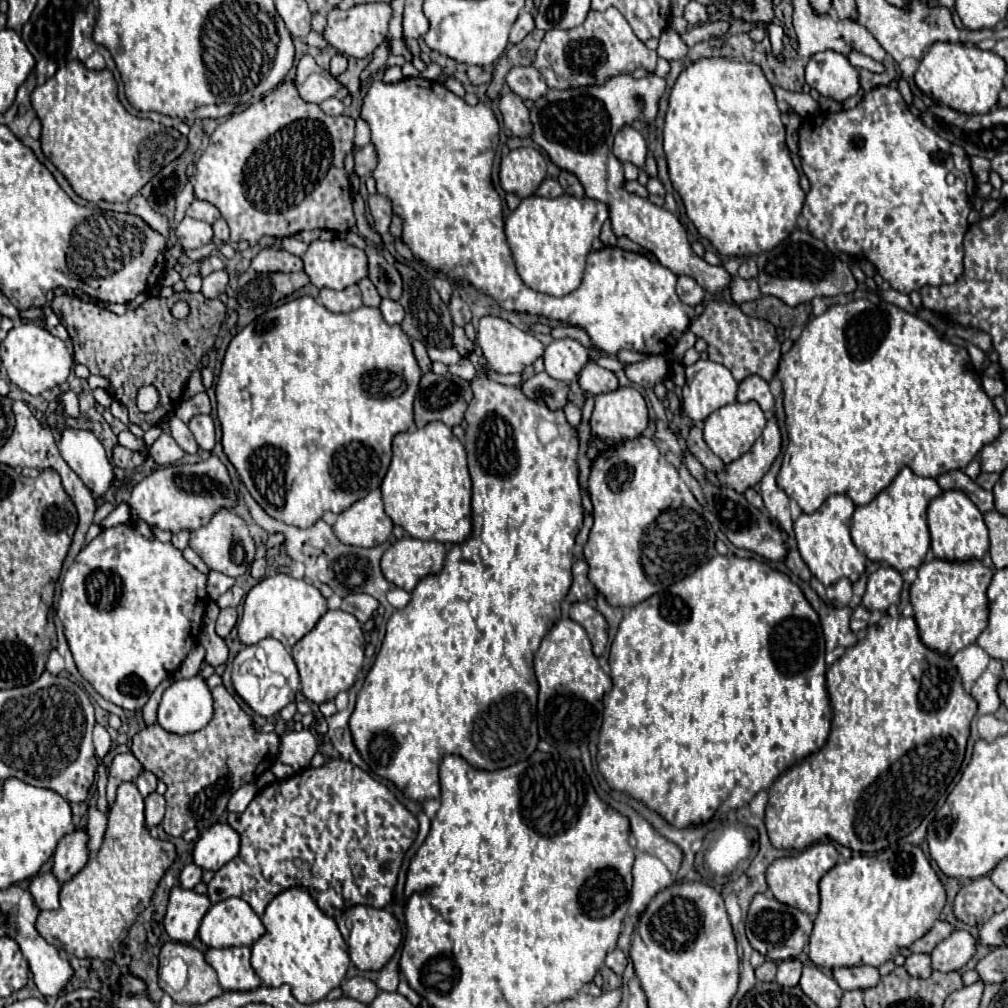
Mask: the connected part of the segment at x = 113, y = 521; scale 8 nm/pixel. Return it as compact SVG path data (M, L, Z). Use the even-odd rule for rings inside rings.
M122 503L118 505L102 523L100 523L100 529L110 529L114 525L120 525L120 523L126 523L130 519L130 511L128 511L128 505Z

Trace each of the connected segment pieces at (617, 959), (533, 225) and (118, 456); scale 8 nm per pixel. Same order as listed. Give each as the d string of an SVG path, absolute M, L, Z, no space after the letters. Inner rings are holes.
M620 949L612 951L612 953L606 957L606 965L608 965L616 975L622 975L622 973L624 973L626 963L628 963L628 959L626 959L626 955L624 955Z
M562 195L556 199L526 197L518 209L506 219L506 237L518 269L520 279L526 287L562 297L572 293L584 275L586 255L592 249L592 241L600 235L600 229L608 217L604 203L592 199L576 199Z
M114 445L112 447L112 465L114 467L120 467L120 469L136 469L136 467L142 467L144 463L144 457L142 453L138 451L130 451L122 445Z

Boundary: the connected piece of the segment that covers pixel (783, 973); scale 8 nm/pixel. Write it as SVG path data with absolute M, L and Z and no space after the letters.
M798 959L780 961L778 973L776 973L776 983L784 985L784 987L794 987L800 981L800 971L802 971L802 963Z

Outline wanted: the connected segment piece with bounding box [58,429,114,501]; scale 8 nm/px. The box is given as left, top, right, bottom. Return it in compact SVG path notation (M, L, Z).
M64 429L60 433L58 449L70 469L92 491L94 499L102 499L114 479L114 469L102 443L90 431Z

